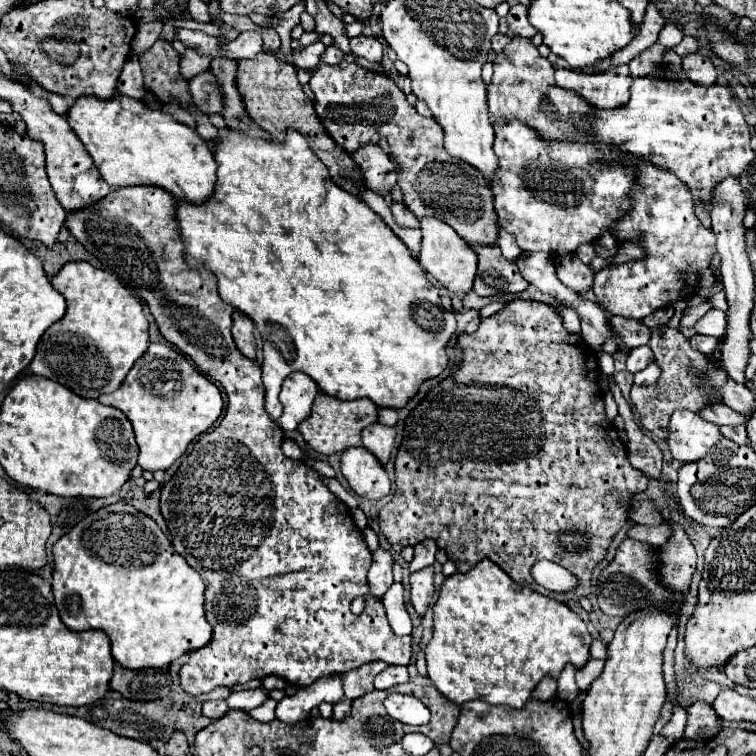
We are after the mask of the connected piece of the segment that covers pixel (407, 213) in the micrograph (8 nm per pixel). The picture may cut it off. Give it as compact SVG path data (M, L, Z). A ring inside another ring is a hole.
M391 202L391 212L393 212L393 216L395 216L395 220L397 220L399 226L419 228L419 220L417 220L417 216L411 214L411 210L405 208L403 204L399 204L399 202Z

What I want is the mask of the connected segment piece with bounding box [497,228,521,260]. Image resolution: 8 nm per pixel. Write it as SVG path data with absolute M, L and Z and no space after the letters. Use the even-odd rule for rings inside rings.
M503 228L499 230L499 242L497 242L497 246L501 248L501 252L503 252L503 256L507 260L517 260L517 256L521 254L519 246L515 244L515 238L509 232L503 232Z

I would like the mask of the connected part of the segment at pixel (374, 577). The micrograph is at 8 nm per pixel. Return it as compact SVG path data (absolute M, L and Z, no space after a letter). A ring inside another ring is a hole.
M377 548L373 552L373 564L369 568L369 594L377 600L383 600L383 594L393 584L393 572L391 572L393 558L383 548Z

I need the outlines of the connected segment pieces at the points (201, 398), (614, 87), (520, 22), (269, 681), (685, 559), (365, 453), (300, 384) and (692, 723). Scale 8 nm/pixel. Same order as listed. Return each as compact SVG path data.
M149 344L147 352L129 370L121 388L103 394L99 402L119 408L129 418L139 444L137 464L149 472L167 470L223 412L219 388L199 374L193 364L169 344Z
M555 70L555 80L561 88L573 90L595 108L619 108L629 100L631 76L617 76L611 70L603 74L585 74L579 70Z
M517 4L511 6L509 14L507 14L507 24L509 24L509 32L513 32L515 36L523 36L523 38L533 38L537 32L531 26L531 22L527 20L527 6Z
M265 676L263 678L263 690L269 692L269 690L285 690L287 688L287 680L279 678L279 676Z
M671 524L673 536L667 546L661 550L659 562L659 578L663 584L677 592L687 592L691 584L691 576L697 568L697 554L695 548L679 524Z
M351 448L341 454L341 472L351 490L363 498L379 500L391 490L387 472L367 448Z
M293 372L285 378L279 400L283 404L283 414L277 424L283 430L295 430L309 414L315 396L319 394L317 384L303 372Z
M695 702L687 708L687 726L685 726L685 738L689 740L701 740L707 742L713 736L721 732L723 724L719 716L715 716L715 710L707 702Z

